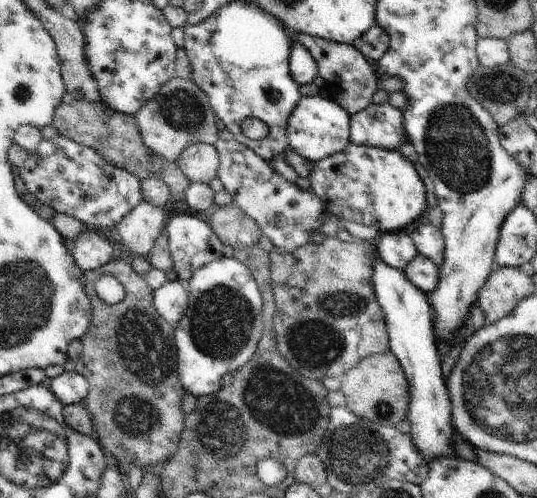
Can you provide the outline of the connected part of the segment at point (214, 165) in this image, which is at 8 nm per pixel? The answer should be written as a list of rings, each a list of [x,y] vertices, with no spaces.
[[[195,143],[183,150],[176,163],[192,183],[209,185],[217,177],[220,158],[215,145]]]

